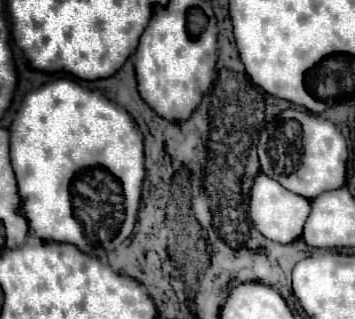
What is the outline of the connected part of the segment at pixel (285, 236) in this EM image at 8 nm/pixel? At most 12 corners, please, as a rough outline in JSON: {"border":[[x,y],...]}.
{"border":[[264,174],[250,190],[250,220],[278,244],[298,240],[310,200]]}

